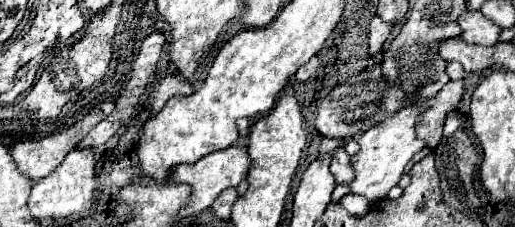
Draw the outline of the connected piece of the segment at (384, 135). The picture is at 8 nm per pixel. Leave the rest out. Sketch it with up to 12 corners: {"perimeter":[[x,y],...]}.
{"perimeter":[[404,107],[362,135],[352,193],[380,201],[426,141]]}

